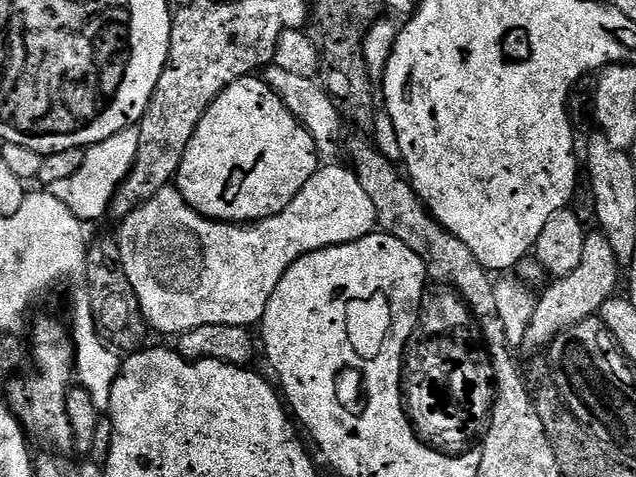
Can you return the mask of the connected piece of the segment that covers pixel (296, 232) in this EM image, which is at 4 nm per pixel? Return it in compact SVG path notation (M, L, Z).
M333 164L322 165L313 173L311 180L307 180L307 184L303 184L303 188L297 193L295 200L291 200L291 204L287 204L287 208L283 208L283 212L279 212L270 218L264 218L261 222L248 224L214 222L212 218L205 218L190 206L186 206L183 196L178 192L176 185L173 184L164 186L162 190L155 192L155 196L151 196L151 200L147 200L142 206L133 209L120 223L121 235L116 235L115 250L121 259L123 272L127 272L127 280L131 280L131 288L135 288L135 296L139 300L141 315L145 317L146 323L152 329L154 326L159 333L173 334L172 336L180 336L191 328L203 328L207 324L227 324L228 326L243 326L246 328L256 327L267 308L267 300L271 300L271 292L275 292L275 284L279 284L279 280L283 280L283 272L287 272L287 268L291 268L291 264L295 264L295 260L299 260L316 250L354 242L374 233L378 229L375 204L371 204L367 192L363 192L363 184L359 184L359 180L353 175L352 169L345 167L344 170L341 166L329 165Z

